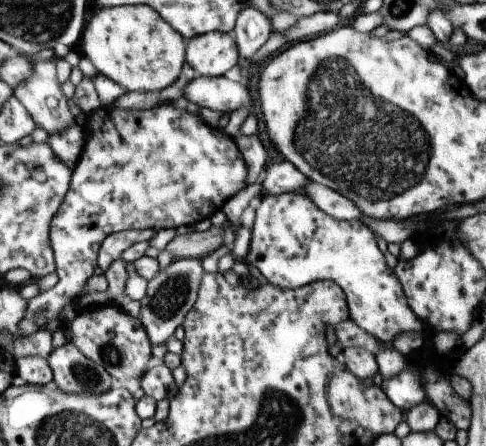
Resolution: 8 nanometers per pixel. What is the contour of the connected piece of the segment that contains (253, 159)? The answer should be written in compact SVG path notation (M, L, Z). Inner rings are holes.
M238 134L234 140L244 154L245 165L248 165L248 185L253 185L262 179L263 171L269 165L269 153L265 151L258 135L245 136Z

